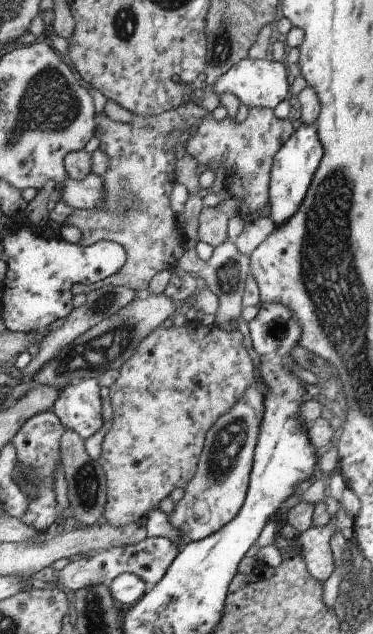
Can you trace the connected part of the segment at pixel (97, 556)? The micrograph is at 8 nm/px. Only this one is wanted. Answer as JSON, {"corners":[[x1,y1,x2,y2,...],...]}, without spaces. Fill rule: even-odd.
{"corners":[[151,536,139,543,109,548,108,550,96,551,91,556,71,562,68,566,56,573,57,583,66,591,74,591,91,586,105,586,109,589,109,583,121,574,135,574,154,586,167,573,169,566,173,563,174,557,179,555,181,546,173,543,169,538,162,536]]}

